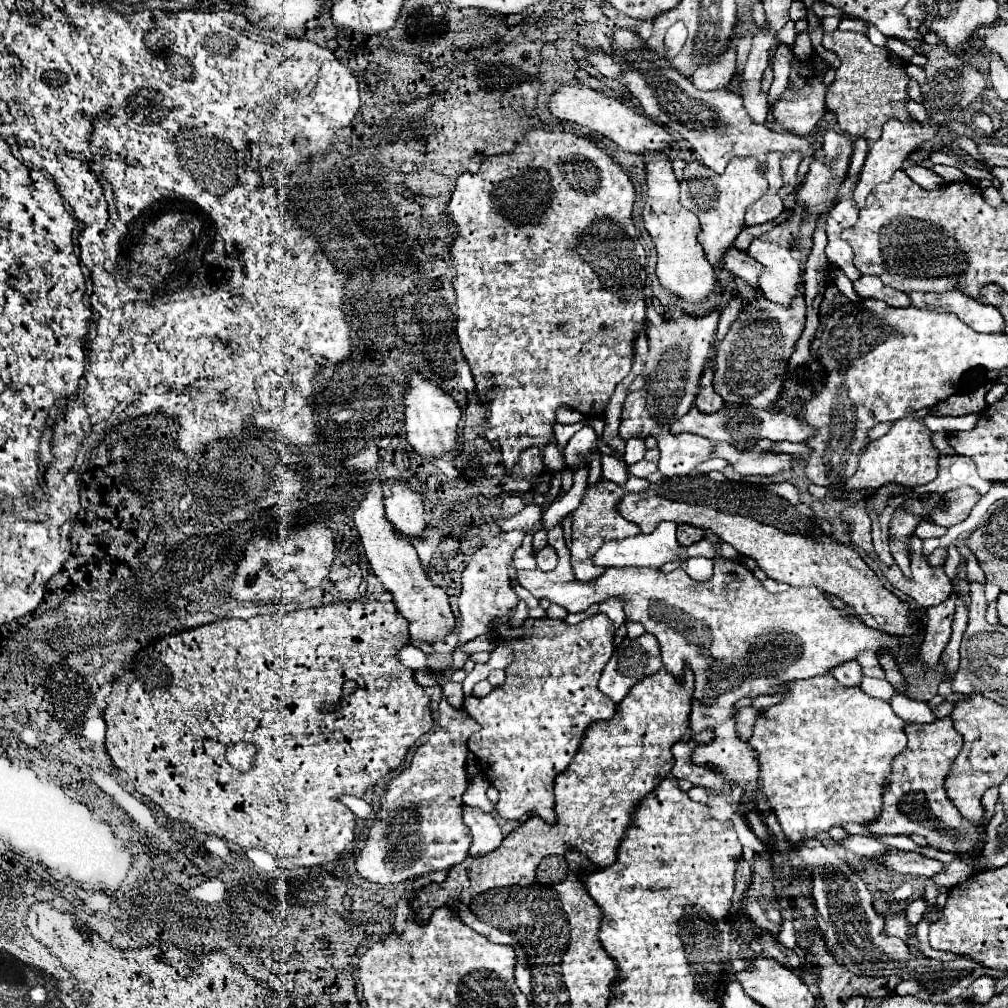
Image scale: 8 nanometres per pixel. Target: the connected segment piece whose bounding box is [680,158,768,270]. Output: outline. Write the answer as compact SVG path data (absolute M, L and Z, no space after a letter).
M734 158L726 166L724 174L714 174L710 168L706 168L700 162L686 164L684 168L684 178L680 182L680 202L698 216L702 228L698 240L704 246L704 254L708 262L716 270L722 270L726 252L734 248L734 240L744 228L746 208L752 206L756 200L760 200L768 190L768 182L758 170L760 168L754 158Z

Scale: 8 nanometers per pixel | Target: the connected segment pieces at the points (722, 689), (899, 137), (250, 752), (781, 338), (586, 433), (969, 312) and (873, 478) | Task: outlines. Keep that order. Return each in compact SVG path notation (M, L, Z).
M568 548L558 552L558 566L552 572L542 570L520 570L518 582L530 590L536 598L550 598L550 602L564 606L568 612L582 612L590 604L600 604L610 596L624 598L626 620L640 622L646 632L654 634L662 648L662 662L670 674L676 678L684 678L684 666L690 666L694 672L696 688L692 696L692 712L690 712L690 730L700 732L704 728L714 728L716 740L710 746L696 748L692 754L694 764L710 764L724 772L732 782L736 782L742 792L756 802L756 780L758 780L758 764L754 760L754 750L738 740L734 730L734 714L732 706L740 698L754 698L758 694L776 694L778 686L790 680L812 678L818 674L830 672L834 666L842 662L856 660L858 654L872 650L874 654L888 652L890 656L898 656L900 638L892 634L882 634L880 630L872 630L864 626L864 622L856 614L842 614L832 600L818 588L788 588L782 594L770 594L764 584L740 562L736 560L716 560L714 574L708 582L696 582L688 578L682 570L674 570L670 574L662 574L654 568L610 568L594 582L578 582L570 568Z
M894 118L888 120L886 126L884 126L884 130L882 130L880 140L874 142L874 146L870 148L870 152L868 152L868 156L866 156L866 160L864 160L864 166L862 166L858 184L856 184L856 188L854 188L854 196L852 196L854 202L856 202L856 206L862 208L862 206L864 206L864 200L866 200L866 196L872 192L872 188L878 186L878 184L882 184L882 182L890 182L892 174L902 168L902 162L904 162L922 142L932 140L932 138L936 136L936 132L938 132L938 128L932 126L932 124L908 126L908 124L902 124L902 122L894 120Z
M248 742L228 746L228 750L226 750L228 762L238 770L248 770L252 766L254 754L256 754L256 748L254 748L254 744L248 744Z
M798 294L790 308L776 306L764 296L746 304L738 320L732 322L726 338L716 346L714 390L724 402L742 402L756 408L772 410L772 402L780 394L786 362L794 350L794 342L804 330L804 296Z
M584 426L582 430L578 430L566 444L564 448L564 458L566 458L566 464L572 466L572 464L580 464L580 462L590 462L592 458L592 452L596 450L598 446L598 438L596 438L596 432L592 426Z
M912 292L910 300L916 308L922 308L922 310L952 312L962 322L972 326L976 332L998 334L998 332L1004 330L1004 324L1006 324L1004 318L1002 318L1002 312L996 306L976 302L970 296L960 294L960 292L948 292L948 294L942 294L942 296Z
M908 414L902 420L896 420L890 432L874 442L870 442L868 450L860 454L860 466L852 478L848 478L846 486L842 490L866 490L872 492L888 482L896 482L902 486L922 486L936 478L938 472L938 450L932 446L932 432L924 426L922 420L916 420L912 414Z

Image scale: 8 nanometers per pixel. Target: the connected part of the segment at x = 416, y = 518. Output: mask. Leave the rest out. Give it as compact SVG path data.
M394 484L390 488L390 496L384 498L384 506L386 518L406 540L418 538L428 524L420 496L406 484Z

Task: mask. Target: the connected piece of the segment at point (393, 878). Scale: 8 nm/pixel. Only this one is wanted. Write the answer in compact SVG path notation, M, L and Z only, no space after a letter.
M444 698L440 700L438 712L440 712L436 724L438 728L430 734L430 738L422 746L418 746L412 764L386 786L386 792L380 798L380 812L376 814L376 820L368 834L368 842L356 858L358 874L370 882L396 884L408 878L426 876L428 872L434 870L450 870L468 856L472 834L468 826L464 826L462 822L462 794L468 786L466 776L466 756L470 752L468 738L474 732L478 732L478 724L466 712L452 708Z

